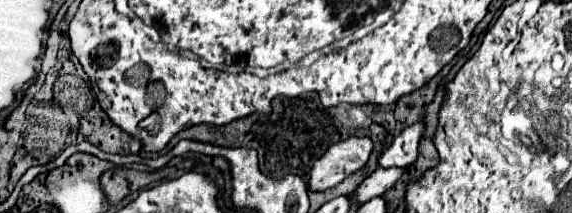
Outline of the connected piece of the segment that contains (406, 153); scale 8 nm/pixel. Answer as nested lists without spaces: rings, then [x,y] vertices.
[[[418,121],[410,127],[406,127],[392,141],[392,145],[380,155],[378,163],[382,167],[408,167],[408,165],[412,165],[418,157],[418,147],[420,147],[420,139],[422,139],[424,129],[426,129],[424,121]]]

